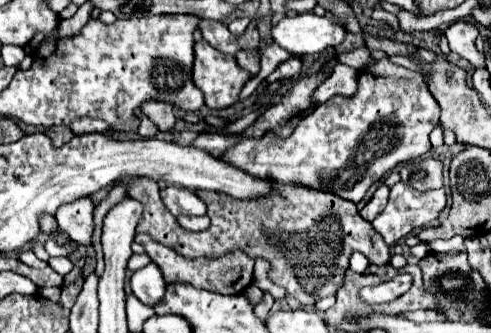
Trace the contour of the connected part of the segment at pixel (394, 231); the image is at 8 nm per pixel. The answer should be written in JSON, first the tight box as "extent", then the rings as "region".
{"extent":[372,183,446,245],"region":[[[396,183],[390,189],[390,201],[388,201],[386,209],[372,221],[372,225],[384,237],[384,241],[388,245],[392,245],[394,241],[398,241],[400,237],[408,235],[410,231],[432,223],[440,215],[440,211],[444,209],[444,205],[446,205],[446,193],[444,193],[444,189],[420,193],[416,189],[410,189],[410,185],[406,185],[406,183]]]}

